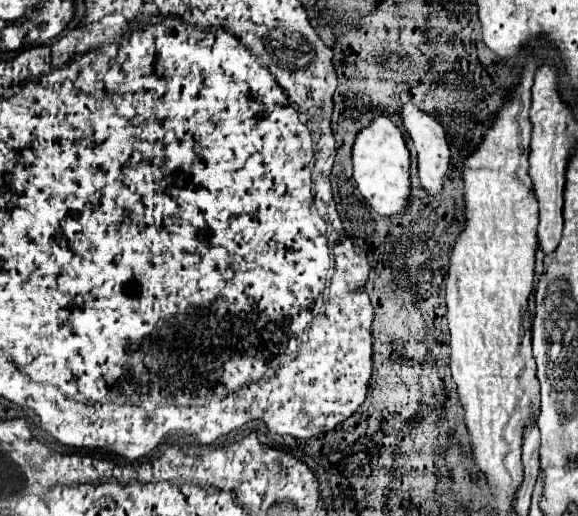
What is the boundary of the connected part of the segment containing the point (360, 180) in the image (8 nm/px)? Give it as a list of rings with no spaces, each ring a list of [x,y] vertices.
[[[386,114],[374,116],[374,120],[356,134],[352,144],[352,164],[360,194],[378,214],[390,218],[404,212],[410,196],[410,152],[400,128]]]

